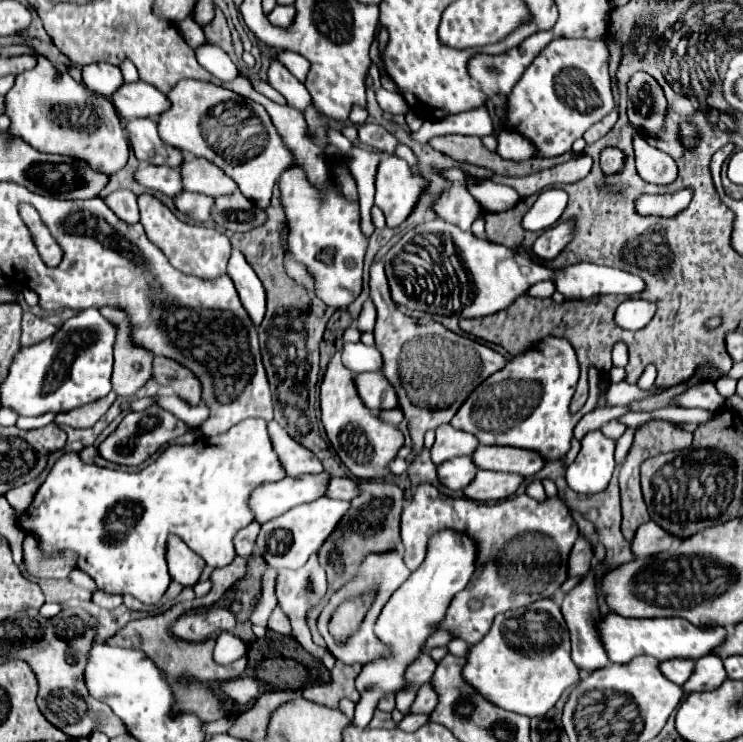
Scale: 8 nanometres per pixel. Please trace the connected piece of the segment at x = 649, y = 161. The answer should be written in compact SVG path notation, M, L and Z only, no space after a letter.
M644 136L634 138L634 152L636 152L636 168L644 182L664 186L676 180L678 176L676 162L658 148L652 148Z

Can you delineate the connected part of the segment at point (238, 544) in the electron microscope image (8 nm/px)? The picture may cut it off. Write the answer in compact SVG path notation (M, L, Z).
M256 522L238 530L238 534L234 536L234 550L236 550L238 556L250 556L258 530L260 530L260 524L256 524Z

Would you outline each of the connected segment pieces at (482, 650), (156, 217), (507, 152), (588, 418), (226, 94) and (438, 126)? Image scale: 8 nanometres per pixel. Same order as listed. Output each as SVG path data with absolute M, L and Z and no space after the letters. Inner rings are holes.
M538 600L526 608L510 610L494 618L490 632L466 654L466 664L462 668L462 678L482 694L482 698L502 706L504 710L514 710L522 716L542 716L546 714L562 696L566 688L578 682L578 668L570 660L570 638L560 608L552 600Z
M142 194L138 198L138 206L140 206L140 222L144 224L148 238L166 254L166 258L176 270L202 280L214 280L226 272L226 264L232 250L226 234L208 226L200 226L200 224L190 226L178 220L170 208L166 208L160 200L156 200L150 194Z
M502 130L502 132L500 132L498 144L500 144L498 154L500 154L502 158L508 158L508 160L534 158L534 156L532 156L532 152L534 152L532 144L526 142L524 136L520 138L520 134L514 134L514 132L510 132L510 130ZM506 146L508 146L508 148L506 148Z
M628 407L596 408L596 410L592 410L592 412L588 412L588 414L582 416L582 420L580 420L580 422L576 424L576 428L574 428L574 436L576 436L578 440L582 440L582 436L584 436L586 432L598 430L600 426L608 424L610 420L614 420L614 418L626 414L626 412L630 412Z
M180 80L170 90L168 100L170 100L170 110L166 110L158 116L160 138L174 148L192 152L194 156L208 158L218 168L222 168L230 178L234 178L234 182L238 184L238 190L242 194L246 194L246 198L250 198L250 202L254 202L254 206L262 206L262 210L268 208L274 182L282 174L282 170L290 166L292 154L282 144L266 110L260 108L256 102L250 102L222 86L214 86L214 84L200 82L200 80Z
M478 106L476 110L462 112L462 114L450 114L444 120L426 120L418 132L412 132L412 140L418 144L426 144L430 138L440 134L474 134L474 136L486 136L492 134L492 118L490 112L484 106Z

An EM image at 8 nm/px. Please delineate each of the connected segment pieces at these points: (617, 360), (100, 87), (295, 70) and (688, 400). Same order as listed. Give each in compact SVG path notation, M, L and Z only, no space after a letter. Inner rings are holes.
M618 342L618 344L614 346L614 350L612 350L612 366L620 368L620 366L626 366L626 362L628 362L628 352L626 352L626 344Z
M88 64L82 66L82 82L92 92L110 96L112 92L116 92L116 88L120 88L122 74L120 68L112 64Z
M282 50L282 52L276 54L276 60L278 60L278 62L284 62L284 66L290 68L290 72L292 72L300 82L304 82L306 72L308 72L308 66L310 66L304 56L300 56L300 54L296 54L296 52L286 52L286 50Z
M702 382L702 384L686 390L682 396L678 396L676 404L682 408L706 408L706 410L716 412L724 406L724 398L718 394L714 384Z

